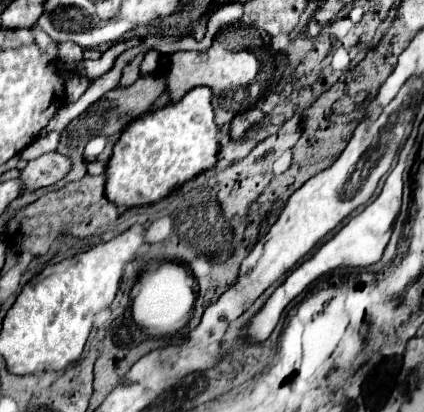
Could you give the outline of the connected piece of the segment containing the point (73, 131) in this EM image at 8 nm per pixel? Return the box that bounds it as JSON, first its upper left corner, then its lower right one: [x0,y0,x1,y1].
[56,75,166,159]

